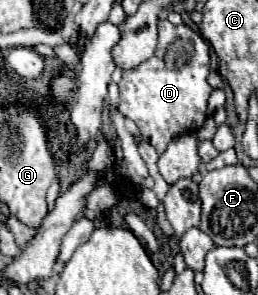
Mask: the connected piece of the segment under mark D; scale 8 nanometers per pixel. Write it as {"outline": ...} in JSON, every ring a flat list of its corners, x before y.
{"outline":[[161,17,161,23,157,25,159,43,153,57,135,69,123,71,123,79,119,83,119,111,133,119,141,135,157,149,157,153,161,153,173,137,199,131,207,119,207,99,213,87,207,83,211,57,209,45,203,37,185,23,173,25,165,17]]}

